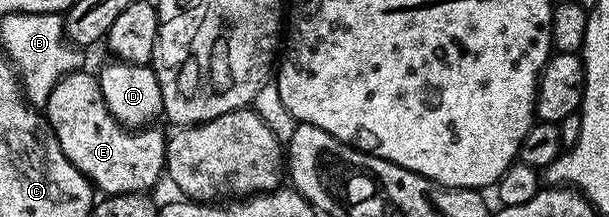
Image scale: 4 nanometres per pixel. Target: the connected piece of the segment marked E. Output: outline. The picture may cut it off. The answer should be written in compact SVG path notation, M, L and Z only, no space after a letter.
M81 70L60 77L50 93L46 115L58 138L58 146L62 146L62 154L66 154L99 191L101 188L105 197L131 192L151 193L160 175L161 178L165 175L168 144L165 134L156 126L129 130L121 125L107 109L98 79L92 72Z

